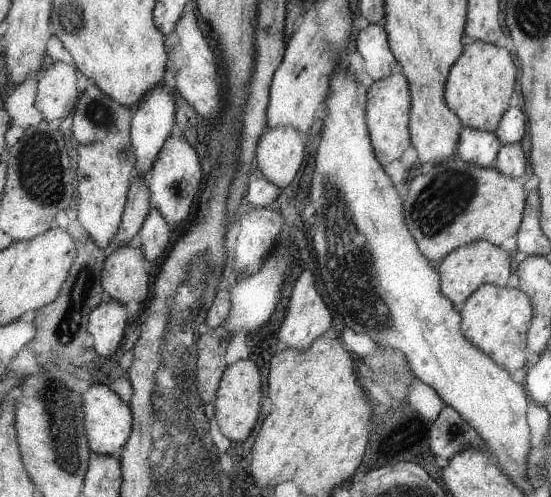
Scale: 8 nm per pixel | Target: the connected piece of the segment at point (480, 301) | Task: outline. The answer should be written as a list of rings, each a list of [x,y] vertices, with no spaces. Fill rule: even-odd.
[[[484,284],[467,299],[460,310],[462,330],[467,338],[500,366],[512,373],[526,366],[526,330],[532,319],[532,304],[523,291]]]

